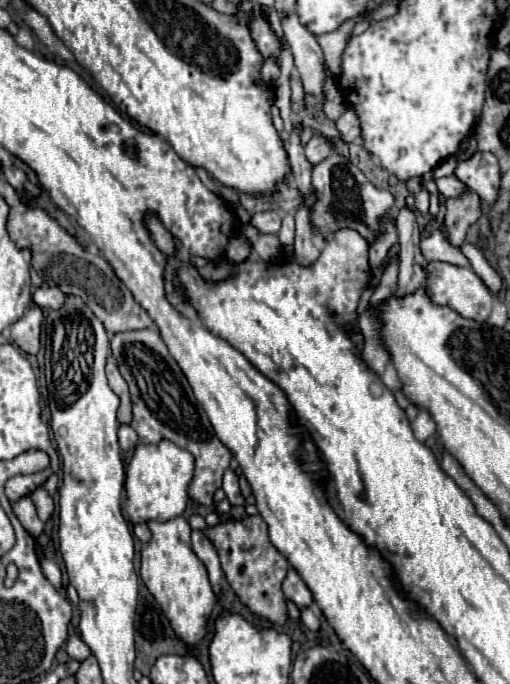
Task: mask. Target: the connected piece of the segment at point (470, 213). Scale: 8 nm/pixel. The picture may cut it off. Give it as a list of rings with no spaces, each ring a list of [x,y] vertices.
[[[468,190],[462,198],[448,198],[446,200],[446,214],[444,214],[444,236],[446,240],[460,248],[466,242],[466,230],[480,218],[480,198]]]

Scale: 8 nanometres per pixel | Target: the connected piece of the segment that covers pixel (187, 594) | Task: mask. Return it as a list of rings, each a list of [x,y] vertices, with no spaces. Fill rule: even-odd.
[[[178,516],[168,522],[150,520],[148,528],[152,532],[152,540],[142,550],[140,576],[148,592],[160,604],[176,636],[182,642],[186,642],[188,648],[196,648],[208,632],[208,620],[210,620],[216,596],[212,592],[204,564],[198,560],[198,556],[190,548],[190,532],[192,532],[190,524],[182,516]]]

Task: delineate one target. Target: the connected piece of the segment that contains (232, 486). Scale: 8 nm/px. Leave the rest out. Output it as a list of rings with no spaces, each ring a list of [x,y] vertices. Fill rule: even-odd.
[[[228,470],[224,474],[224,486],[222,488],[224,488],[226,498],[232,506],[242,506],[244,504],[244,496],[240,494],[240,486],[238,486],[238,476],[232,470]]]

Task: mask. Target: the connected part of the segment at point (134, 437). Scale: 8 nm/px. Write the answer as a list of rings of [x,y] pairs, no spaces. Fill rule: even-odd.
[[[122,424],[122,426],[118,428],[118,444],[120,444],[120,448],[122,448],[124,452],[134,450],[136,444],[138,444],[138,434],[136,434],[128,424]]]

